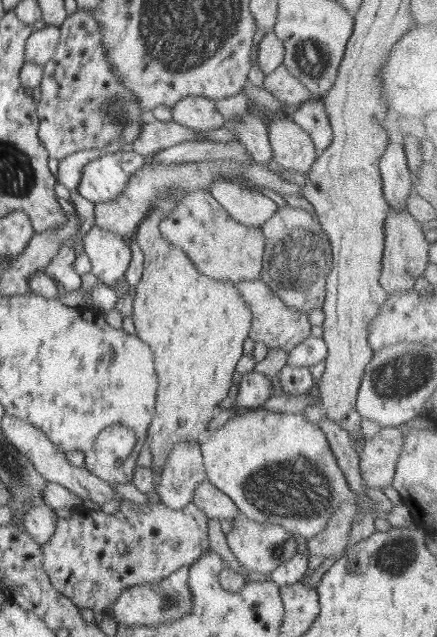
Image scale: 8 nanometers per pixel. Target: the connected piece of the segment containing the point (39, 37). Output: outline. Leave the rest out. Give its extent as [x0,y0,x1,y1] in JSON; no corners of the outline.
[25,25,60,65]

